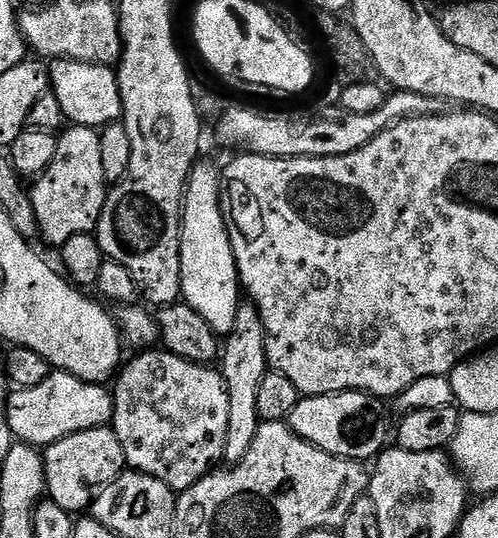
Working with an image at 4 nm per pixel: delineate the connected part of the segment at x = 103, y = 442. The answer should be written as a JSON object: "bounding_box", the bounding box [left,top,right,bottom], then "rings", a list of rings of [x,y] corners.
{"bounding_box":[42,425,127,512],"rings":[[[110,425],[98,426],[85,432],[77,432],[57,440],[42,451],[47,488],[46,497],[61,504],[61,508],[78,512],[92,505],[99,493],[124,473],[127,461]]]}

